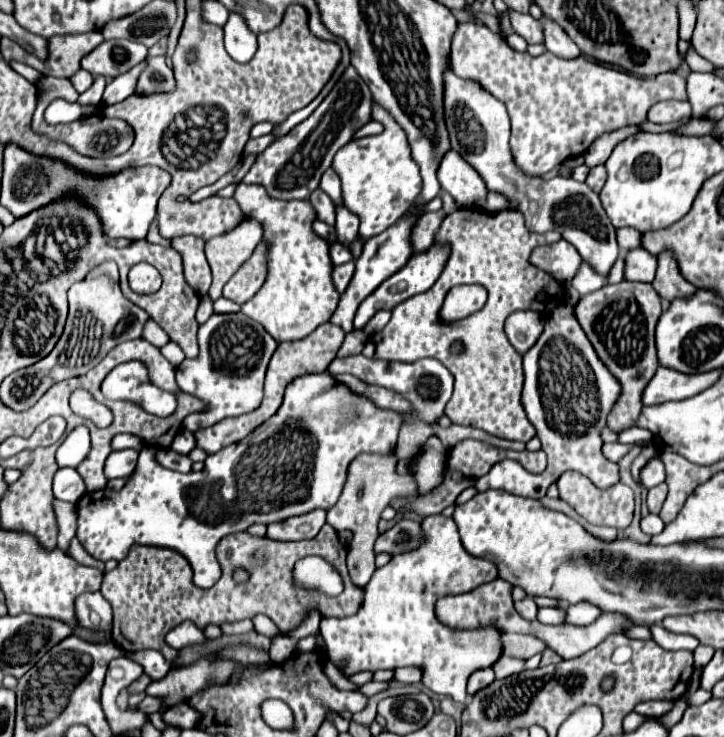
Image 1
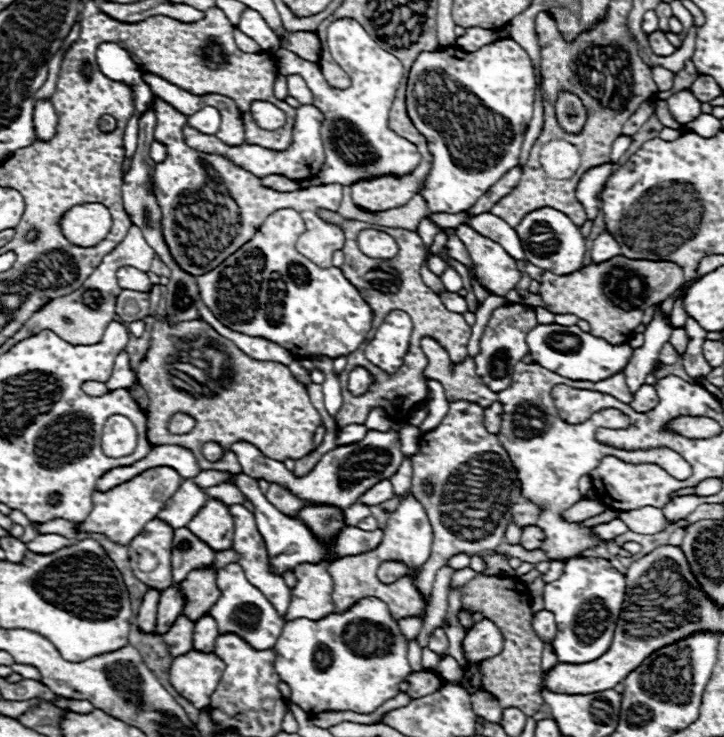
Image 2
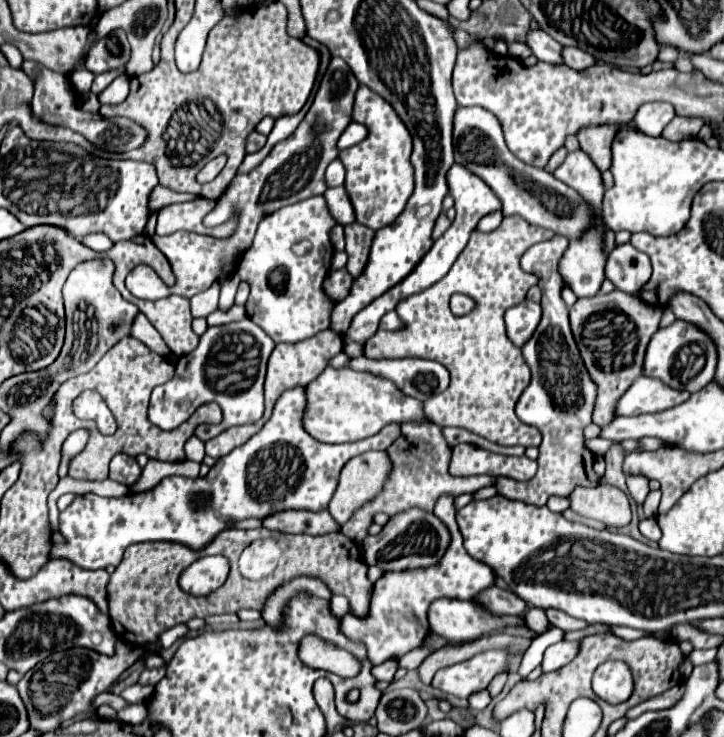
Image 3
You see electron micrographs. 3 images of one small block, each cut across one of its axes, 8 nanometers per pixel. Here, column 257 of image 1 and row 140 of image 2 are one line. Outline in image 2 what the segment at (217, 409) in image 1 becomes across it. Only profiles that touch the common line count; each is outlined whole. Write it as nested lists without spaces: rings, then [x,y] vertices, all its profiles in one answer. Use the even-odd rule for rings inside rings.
[[[340,18],[328,26],[328,48],[332,58],[350,74],[352,86],[346,90],[332,88],[314,62],[302,60],[290,50],[276,50],[280,74],[300,74],[310,86],[316,106],[324,120],[320,136],[324,144],[324,166],[318,174],[322,184],[352,186],[360,180],[378,176],[406,176],[420,164],[418,148],[406,138],[398,136],[388,126],[388,112],[400,86],[404,68],[396,56],[380,48],[354,18]]]

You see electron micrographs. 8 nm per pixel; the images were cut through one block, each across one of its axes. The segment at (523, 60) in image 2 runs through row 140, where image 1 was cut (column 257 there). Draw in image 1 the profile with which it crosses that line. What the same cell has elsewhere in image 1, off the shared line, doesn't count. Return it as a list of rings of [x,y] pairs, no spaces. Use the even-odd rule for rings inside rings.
[[[312,374],[296,378],[284,394],[284,402],[278,412],[268,418],[262,426],[258,426],[250,436],[234,446],[226,446],[216,454],[210,454],[204,462],[202,472],[172,472],[158,462],[154,462],[156,448],[144,446],[138,458],[138,466],[134,476],[126,486],[120,490],[98,490],[86,492],[80,502],[76,504],[78,512],[78,528],[76,538],[84,546],[84,550],[100,562],[108,560],[122,560],[132,544],[148,544],[148,546],[162,546],[174,548],[186,556],[194,570],[194,586],[198,588],[212,588],[220,580],[220,564],[216,560],[214,548],[220,538],[242,532],[248,526],[260,522],[280,522],[290,516],[306,514],[310,510],[322,508],[328,510],[336,504],[350,462],[364,452],[374,454],[392,454],[396,448],[396,438],[400,430],[402,418],[392,410],[378,410],[370,400],[360,398],[338,384],[330,374]]]

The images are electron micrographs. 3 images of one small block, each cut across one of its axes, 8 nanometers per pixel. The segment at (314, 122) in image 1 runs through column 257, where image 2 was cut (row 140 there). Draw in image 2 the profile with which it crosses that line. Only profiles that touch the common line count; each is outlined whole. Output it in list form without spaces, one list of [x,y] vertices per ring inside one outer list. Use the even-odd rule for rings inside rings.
[[[156,98],[154,114],[154,138],[164,142],[168,148],[168,158],[154,168],[154,192],[164,212],[164,238],[174,260],[182,268],[186,268],[186,272],[190,272],[192,276],[200,276],[214,270],[238,248],[242,248],[242,244],[250,242],[268,214],[280,208],[292,208],[304,220],[306,230],[298,238],[296,250],[320,268],[332,266],[332,254],[344,248],[346,238],[342,228],[322,220],[318,216],[318,210],[322,208],[338,212],[342,202],[340,184],[320,184],[294,192],[276,192],[264,186],[260,176],[254,176],[242,166],[236,166],[226,156],[198,152],[186,146],[182,138],[186,116],[174,110],[168,102]]]

